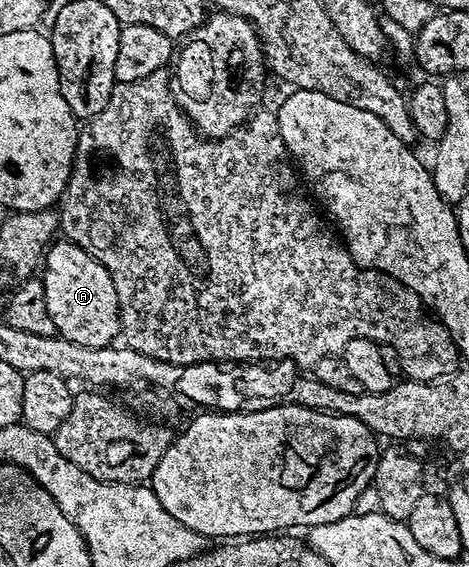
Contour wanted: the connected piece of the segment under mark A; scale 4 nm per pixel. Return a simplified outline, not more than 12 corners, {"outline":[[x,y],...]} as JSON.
{"outline":[[56,240],[41,278],[58,336],[102,349],[120,332],[101,262]]}

